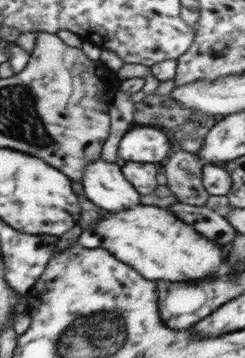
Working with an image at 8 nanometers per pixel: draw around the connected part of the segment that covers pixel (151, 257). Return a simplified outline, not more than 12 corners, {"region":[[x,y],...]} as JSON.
{"region":[[139,204],[83,230],[151,281],[227,270],[220,243]]}

